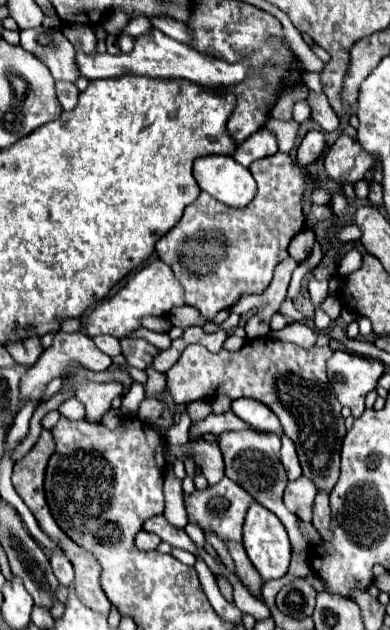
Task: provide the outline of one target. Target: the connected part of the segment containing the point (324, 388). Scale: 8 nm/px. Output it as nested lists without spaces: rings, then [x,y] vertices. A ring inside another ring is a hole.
[[[270,337],[246,341],[244,347],[234,353],[230,353],[226,349],[220,349],[218,353],[210,353],[204,345],[194,343],[184,349],[178,363],[166,373],[166,377],[168,377],[166,389],[172,395],[176,405],[186,405],[186,403],[200,401],[200,399],[212,401],[220,395],[226,395],[232,401],[240,399],[240,397],[250,397],[250,399],[264,403],[280,419],[280,423],[284,427],[284,435],[288,435],[294,441],[304,475],[308,479],[312,479],[318,489],[332,491],[338,481],[340,449],[342,449],[342,439],[346,435],[346,427],[344,427],[344,417],[340,415],[342,405],[338,403],[334,389],[326,377],[326,361],[330,357],[332,357],[330,347],[314,345],[310,349],[304,349],[294,343],[286,343],[286,341],[278,341],[278,339],[270,339]]]

